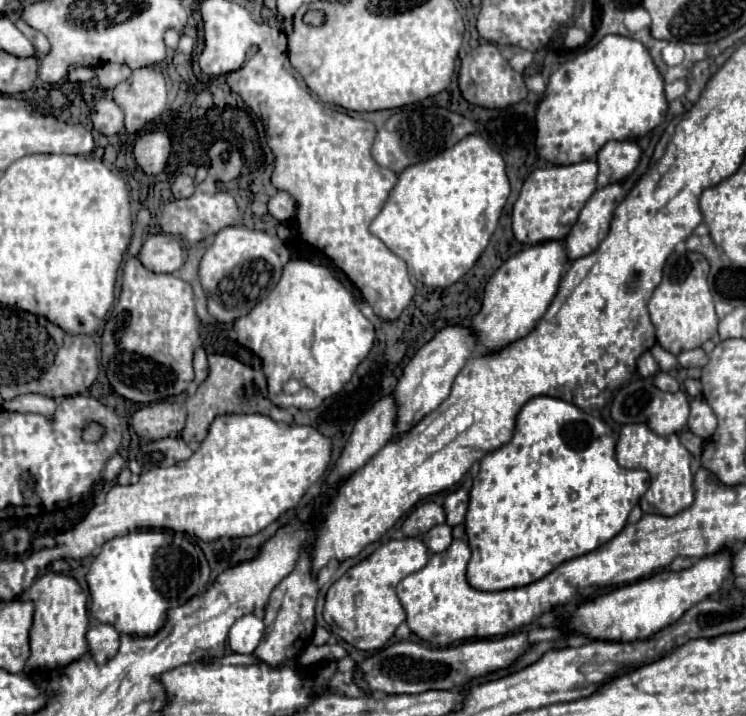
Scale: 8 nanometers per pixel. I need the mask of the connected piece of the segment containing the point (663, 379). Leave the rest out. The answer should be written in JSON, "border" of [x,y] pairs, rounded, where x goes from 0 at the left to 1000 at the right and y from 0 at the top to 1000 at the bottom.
{"border":[[[885,518],[885,521],[877,524],[877,538],[885,541],[887,546],[909,546],[912,543],[909,532],[898,521],[890,521],[890,518]]]}

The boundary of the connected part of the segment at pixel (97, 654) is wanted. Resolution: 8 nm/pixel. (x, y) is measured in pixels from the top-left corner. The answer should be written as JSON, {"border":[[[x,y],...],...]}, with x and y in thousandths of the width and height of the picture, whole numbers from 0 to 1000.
{"border":[[[129,873],[115,884],[115,895],[123,912],[123,920],[129,926],[142,926],[145,920],[150,920],[150,915],[155,915],[158,904],[161,904],[161,887],[150,873]]]}

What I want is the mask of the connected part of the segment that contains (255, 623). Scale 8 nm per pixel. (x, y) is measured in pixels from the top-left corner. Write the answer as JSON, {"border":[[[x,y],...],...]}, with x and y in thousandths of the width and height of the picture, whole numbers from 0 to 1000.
{"border":[[[327,859],[322,862],[311,876],[308,876],[308,884],[306,884],[306,901],[314,912],[338,912],[349,892],[354,890],[354,870],[351,865],[346,865],[343,859]]]}

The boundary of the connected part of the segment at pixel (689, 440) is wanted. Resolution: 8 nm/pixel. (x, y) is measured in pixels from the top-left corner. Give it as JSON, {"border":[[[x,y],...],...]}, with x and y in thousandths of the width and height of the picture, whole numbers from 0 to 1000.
{"border":[[[914,602],[909,610],[912,610],[914,622],[928,633],[930,641],[936,641],[936,638],[941,635],[941,619],[944,619],[944,616],[941,616],[936,608],[928,608],[925,602]]]}

